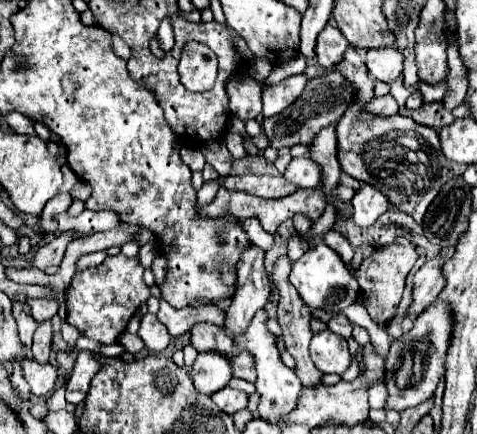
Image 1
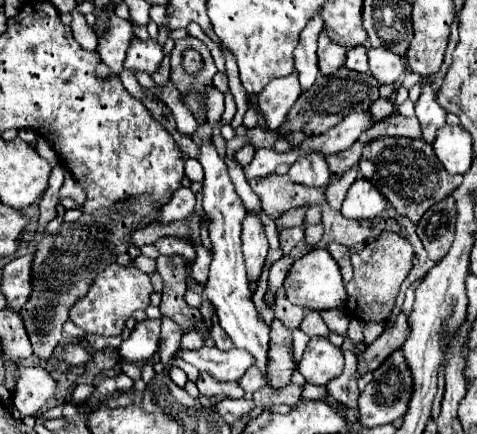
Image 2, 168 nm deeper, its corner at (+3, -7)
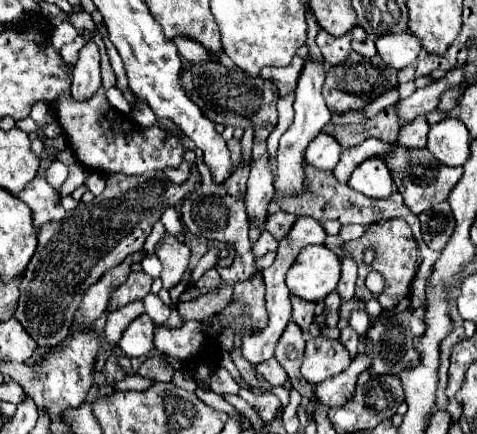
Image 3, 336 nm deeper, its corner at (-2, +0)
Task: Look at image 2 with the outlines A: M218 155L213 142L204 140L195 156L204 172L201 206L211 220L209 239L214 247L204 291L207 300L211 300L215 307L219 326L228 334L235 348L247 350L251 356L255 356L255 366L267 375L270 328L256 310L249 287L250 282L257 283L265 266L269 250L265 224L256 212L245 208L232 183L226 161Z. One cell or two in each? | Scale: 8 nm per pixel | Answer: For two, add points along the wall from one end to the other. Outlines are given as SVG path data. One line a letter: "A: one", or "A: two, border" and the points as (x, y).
A: two, border (247, 210), (240, 231), (240, 248), (246, 275), (250, 281)

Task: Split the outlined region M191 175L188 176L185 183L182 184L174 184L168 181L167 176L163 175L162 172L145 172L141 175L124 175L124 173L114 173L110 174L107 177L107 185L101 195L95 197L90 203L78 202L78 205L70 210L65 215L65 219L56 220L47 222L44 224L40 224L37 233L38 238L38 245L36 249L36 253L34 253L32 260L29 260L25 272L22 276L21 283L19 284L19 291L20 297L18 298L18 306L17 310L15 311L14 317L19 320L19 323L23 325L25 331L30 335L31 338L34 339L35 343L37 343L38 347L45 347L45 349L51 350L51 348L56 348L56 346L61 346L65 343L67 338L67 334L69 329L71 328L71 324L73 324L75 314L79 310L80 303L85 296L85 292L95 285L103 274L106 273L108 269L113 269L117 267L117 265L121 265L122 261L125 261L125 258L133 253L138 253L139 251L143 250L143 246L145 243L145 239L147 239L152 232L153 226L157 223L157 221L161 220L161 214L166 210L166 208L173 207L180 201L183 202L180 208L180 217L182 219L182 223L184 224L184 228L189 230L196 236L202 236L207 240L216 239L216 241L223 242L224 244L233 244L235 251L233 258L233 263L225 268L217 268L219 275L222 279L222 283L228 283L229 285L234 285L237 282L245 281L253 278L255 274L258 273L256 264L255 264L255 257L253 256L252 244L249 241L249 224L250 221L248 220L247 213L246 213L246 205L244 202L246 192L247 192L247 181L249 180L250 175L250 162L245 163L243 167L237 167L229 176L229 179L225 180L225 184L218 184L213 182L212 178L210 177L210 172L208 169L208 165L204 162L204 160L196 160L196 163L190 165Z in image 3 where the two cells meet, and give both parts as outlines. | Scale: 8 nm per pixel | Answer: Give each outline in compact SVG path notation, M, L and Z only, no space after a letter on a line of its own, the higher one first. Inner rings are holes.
M196 160L198 172L201 181L198 187L182 200L183 205L180 208L180 217L184 228L196 236L202 236L207 240L216 239L224 244L233 244L235 251L233 263L225 268L217 268L222 283L234 285L237 282L253 278L258 273L255 257L253 256L252 244L249 241L249 224L246 205L244 202L247 192L247 181L250 175L250 162L245 163L243 167L237 167L225 180L225 184L213 182L210 177L208 165L204 160Z
M194 163L190 167L191 175L182 184L169 182L167 176L159 171L130 176L124 173L110 174L101 195L90 203L78 202L73 210L66 213L65 219L40 224L37 229L36 253L32 260L29 260L19 284L20 297L14 314L38 347L51 350L63 345L85 292L95 285L108 269L121 265L126 257L142 251L145 239L149 237L157 221L161 220L161 214L166 208L175 206L198 187L201 177L197 165Z

